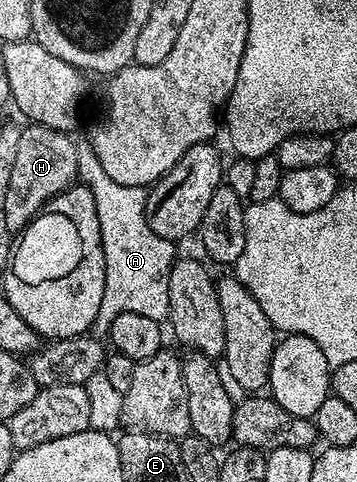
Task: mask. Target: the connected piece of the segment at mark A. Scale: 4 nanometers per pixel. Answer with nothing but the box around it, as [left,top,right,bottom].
[76,141,177,335]

